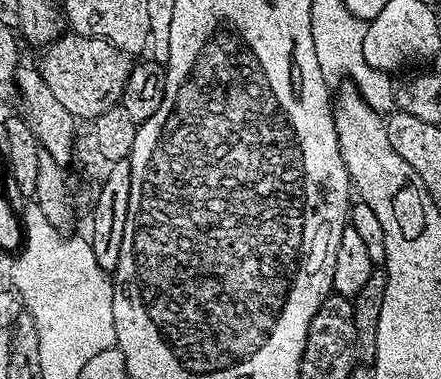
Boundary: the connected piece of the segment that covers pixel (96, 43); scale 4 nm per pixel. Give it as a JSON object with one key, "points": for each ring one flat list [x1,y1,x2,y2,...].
{"points":[[65,32,57,42,43,47,44,54,38,61,42,80,46,80,50,92,77,120,94,120,102,112,121,105,124,89,134,65,124,51,101,38,87,38,75,32]]}

